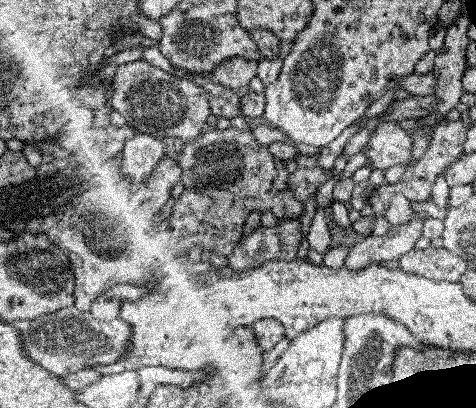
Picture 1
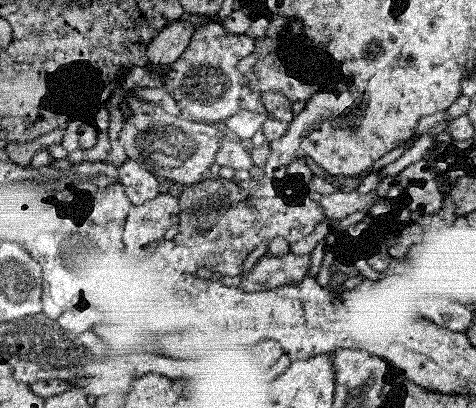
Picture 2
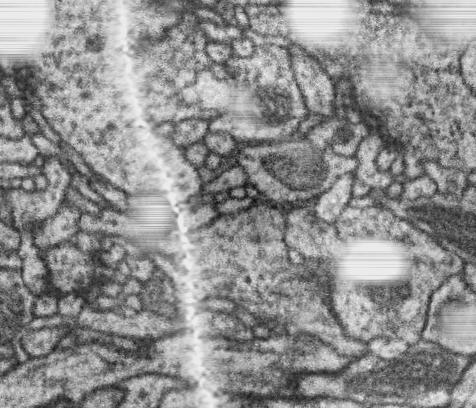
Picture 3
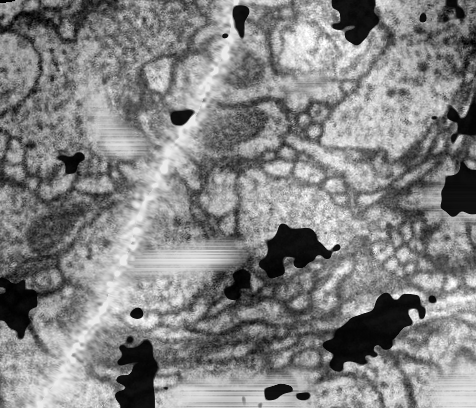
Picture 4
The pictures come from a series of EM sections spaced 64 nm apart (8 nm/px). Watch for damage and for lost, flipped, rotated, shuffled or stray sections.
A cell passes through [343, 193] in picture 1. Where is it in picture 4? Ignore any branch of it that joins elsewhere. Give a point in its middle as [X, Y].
[381, 252]

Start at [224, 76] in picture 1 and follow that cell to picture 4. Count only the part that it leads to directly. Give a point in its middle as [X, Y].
[298, 102]

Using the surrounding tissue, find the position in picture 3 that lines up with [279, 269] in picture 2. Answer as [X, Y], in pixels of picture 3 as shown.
[210, 321]

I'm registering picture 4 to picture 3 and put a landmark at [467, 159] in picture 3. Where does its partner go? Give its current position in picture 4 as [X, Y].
[41, 157]

